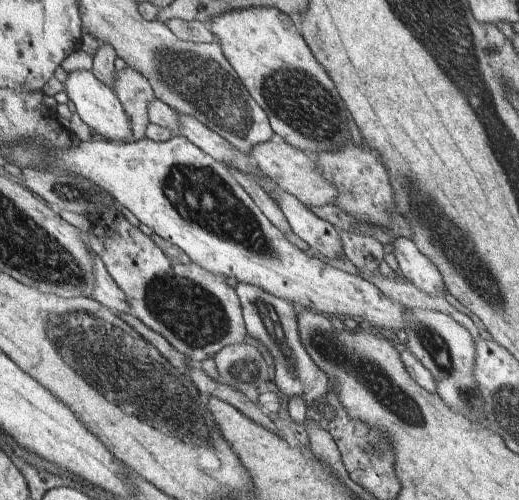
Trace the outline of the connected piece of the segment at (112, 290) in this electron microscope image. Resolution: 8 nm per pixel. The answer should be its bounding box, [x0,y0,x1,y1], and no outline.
[89,250,130,314]

